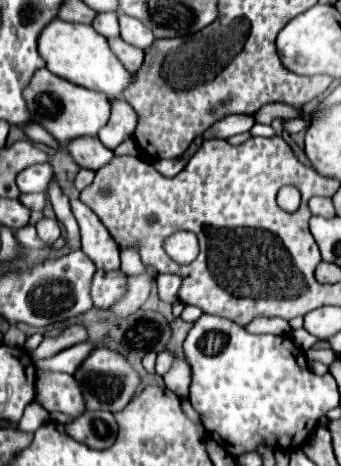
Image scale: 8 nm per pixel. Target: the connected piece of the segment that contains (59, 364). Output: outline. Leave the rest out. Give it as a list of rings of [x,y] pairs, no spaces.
[[[84,341],[78,345],[72,345],[64,351],[60,351],[54,357],[48,357],[44,361],[36,361],[36,367],[40,369],[52,369],[52,371],[64,371],[64,373],[76,373],[82,365],[84,357],[88,357],[96,349],[96,343]]]

